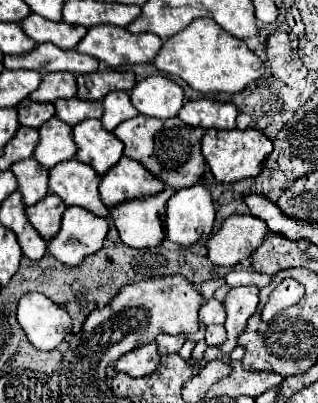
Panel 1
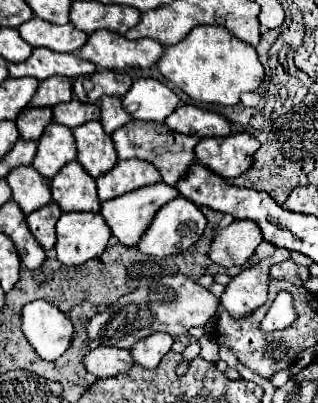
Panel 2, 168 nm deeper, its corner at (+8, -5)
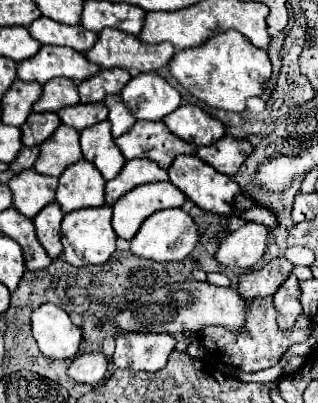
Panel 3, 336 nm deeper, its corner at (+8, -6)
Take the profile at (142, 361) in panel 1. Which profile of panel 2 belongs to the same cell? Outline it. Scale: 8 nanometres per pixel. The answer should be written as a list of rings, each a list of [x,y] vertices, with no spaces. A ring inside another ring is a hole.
[[[102,345],[86,353],[84,365],[86,365],[86,371],[96,375],[98,379],[116,377],[116,375],[122,375],[124,371],[130,371],[134,367],[132,355],[128,349],[102,347]]]

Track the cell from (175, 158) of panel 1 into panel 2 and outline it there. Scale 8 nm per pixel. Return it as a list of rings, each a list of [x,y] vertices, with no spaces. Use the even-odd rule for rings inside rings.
[[[130,121],[128,125],[116,129],[112,133],[116,151],[118,151],[118,159],[142,159],[152,163],[160,175],[162,181],[168,185],[176,185],[176,181],[182,179],[182,175],[190,169],[190,165],[194,163],[194,147],[200,141],[200,137],[196,135],[180,135],[172,129],[168,129],[164,123],[154,123],[154,121]]]

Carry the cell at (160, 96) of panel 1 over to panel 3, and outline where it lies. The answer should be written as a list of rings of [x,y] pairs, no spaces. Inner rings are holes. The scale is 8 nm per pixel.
[[[156,72],[134,76],[120,96],[138,120],[162,120],[180,106],[178,90]]]

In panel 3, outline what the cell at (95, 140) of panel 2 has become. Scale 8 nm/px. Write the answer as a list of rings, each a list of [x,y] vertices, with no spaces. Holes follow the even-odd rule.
[[[108,120],[82,130],[80,144],[84,158],[92,162],[106,180],[112,180],[122,170],[126,160],[112,138]]]

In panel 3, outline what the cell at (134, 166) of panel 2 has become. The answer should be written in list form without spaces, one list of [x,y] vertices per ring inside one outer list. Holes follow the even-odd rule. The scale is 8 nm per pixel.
[[[136,158],[132,162],[126,162],[120,174],[114,180],[106,182],[106,204],[114,206],[116,200],[122,198],[132,188],[148,182],[158,182],[158,180],[168,180],[168,174],[152,160]]]

